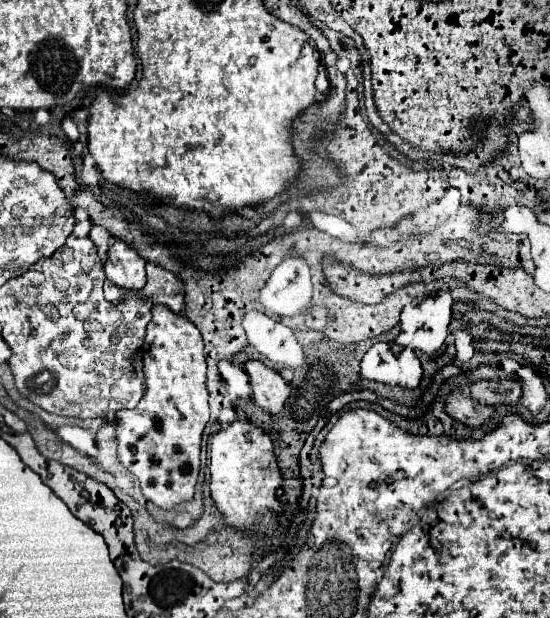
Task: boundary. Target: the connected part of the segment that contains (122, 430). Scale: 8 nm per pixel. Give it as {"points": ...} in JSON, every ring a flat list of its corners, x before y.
{"points":[[153,306,153,318,147,324,145,344,141,348,143,372,145,372,145,394,135,410,115,412,115,438,119,462,139,480,143,496,163,510,171,510,177,504,191,502,199,478,199,450,201,434,209,420,209,392,205,386,205,352,201,332,185,316,173,314,167,306]]}

